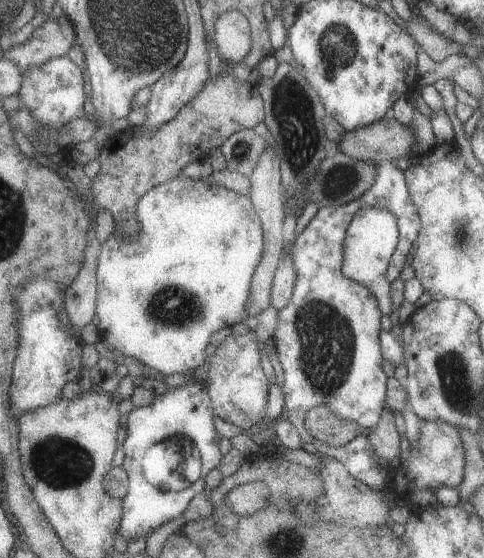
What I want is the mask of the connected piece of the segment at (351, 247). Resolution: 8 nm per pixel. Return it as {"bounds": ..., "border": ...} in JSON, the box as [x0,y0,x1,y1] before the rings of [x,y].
{"bounds":[342,207,398,315],"border":[[[375,207],[359,209],[346,228],[343,239],[342,273],[351,280],[367,287],[377,299],[379,310],[383,315],[391,314],[389,284],[386,271],[391,255],[398,243],[396,218],[389,212]]]}

